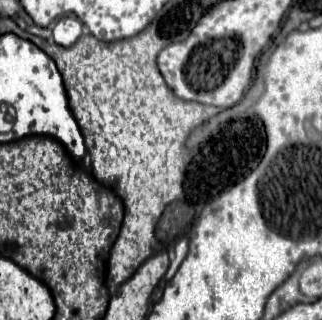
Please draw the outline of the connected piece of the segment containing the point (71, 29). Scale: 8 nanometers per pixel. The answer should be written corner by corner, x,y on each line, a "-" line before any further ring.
65,16
65,18
57,20
57,24
53,26
53,40
59,46
71,46
81,36
81,30
83,30
83,24
79,22
79,18

